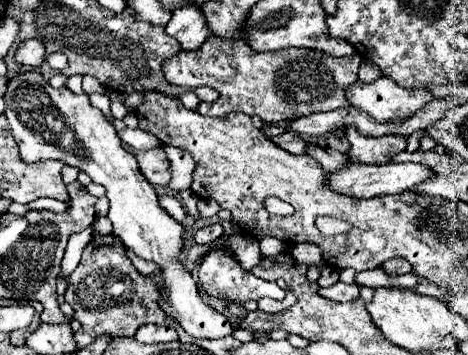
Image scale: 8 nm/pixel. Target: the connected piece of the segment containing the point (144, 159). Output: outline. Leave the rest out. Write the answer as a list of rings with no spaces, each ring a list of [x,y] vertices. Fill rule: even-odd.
[[[129,147],[129,151],[137,157],[139,171],[141,171],[141,175],[145,175],[145,179],[151,185],[167,185],[169,183],[169,161],[161,147],[155,147],[151,151],[137,151],[137,149]]]

